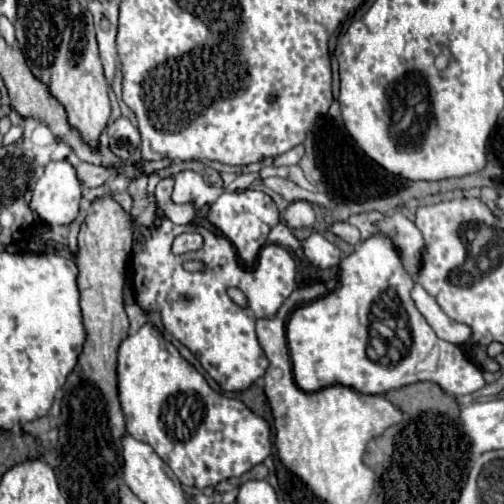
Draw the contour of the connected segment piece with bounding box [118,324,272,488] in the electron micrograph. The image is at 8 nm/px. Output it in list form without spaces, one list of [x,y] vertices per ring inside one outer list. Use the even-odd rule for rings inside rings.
[[[144,324],[118,348],[118,398],[128,434],[150,444],[184,486],[208,488],[232,476],[242,476],[252,466],[264,462],[264,458],[272,452],[270,424],[252,410],[248,412],[240,400],[212,390],[206,378],[192,364],[188,364],[176,346],[168,342],[152,324]]]

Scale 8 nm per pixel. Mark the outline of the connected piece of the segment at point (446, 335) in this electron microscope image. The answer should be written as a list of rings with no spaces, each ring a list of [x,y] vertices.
[[[414,284],[412,300],[414,300],[416,308],[422,312],[422,316],[428,320],[428,324],[434,328],[436,336],[440,336],[442,340],[452,342],[452,344],[464,344],[466,340],[470,340],[470,336],[472,336],[470,328],[466,324],[460,324],[460,322],[448,318],[442,312],[442,308],[438,306],[438,302],[420,284]]]

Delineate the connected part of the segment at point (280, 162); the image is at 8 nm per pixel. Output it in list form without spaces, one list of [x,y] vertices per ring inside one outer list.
[[[300,144],[300,146],[296,146],[296,148],[292,148],[292,150],[276,156],[274,158],[274,166],[292,166],[292,164],[298,164],[298,160],[302,158],[302,154],[304,154],[304,146]]]

